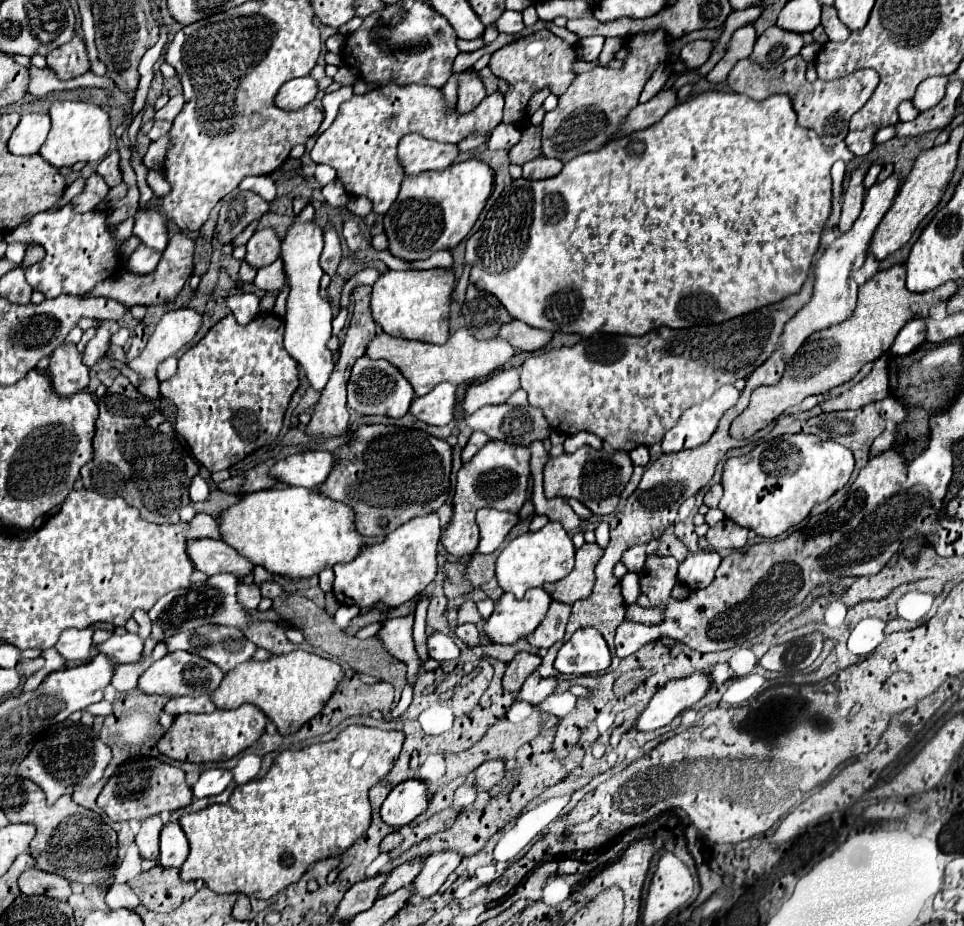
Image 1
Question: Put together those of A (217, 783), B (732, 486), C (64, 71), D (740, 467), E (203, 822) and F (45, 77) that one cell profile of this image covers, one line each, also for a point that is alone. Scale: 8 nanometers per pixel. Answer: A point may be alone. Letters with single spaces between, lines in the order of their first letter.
A
B D
C
E
F

